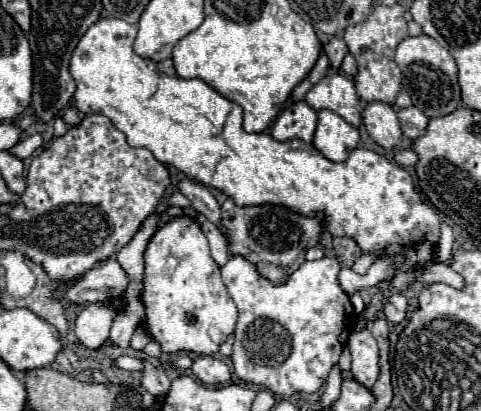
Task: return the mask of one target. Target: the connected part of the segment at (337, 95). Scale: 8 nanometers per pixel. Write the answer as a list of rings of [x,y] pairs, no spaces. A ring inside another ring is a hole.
[[[342,73],[326,75],[316,87],[312,87],[312,91],[308,91],[306,103],[314,111],[330,109],[354,127],[360,127],[360,123],[362,123],[360,113],[362,113],[364,105],[360,101],[360,97],[356,95],[352,79]]]

